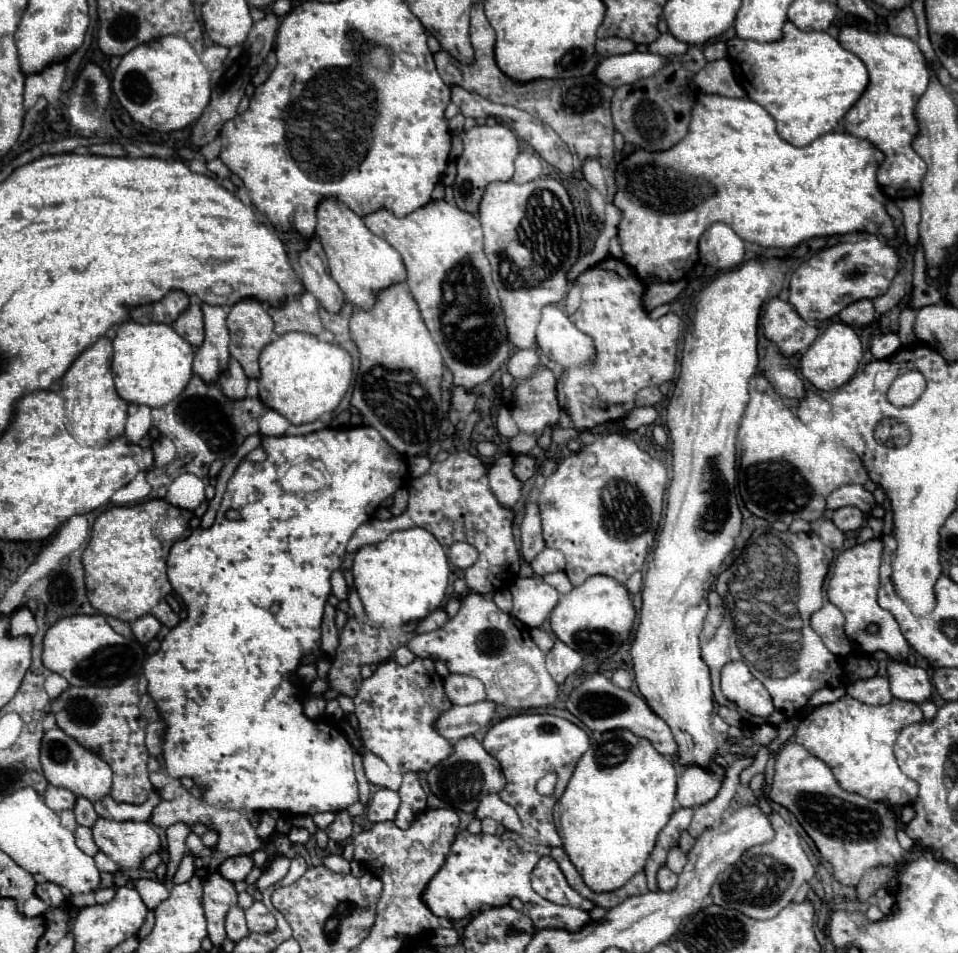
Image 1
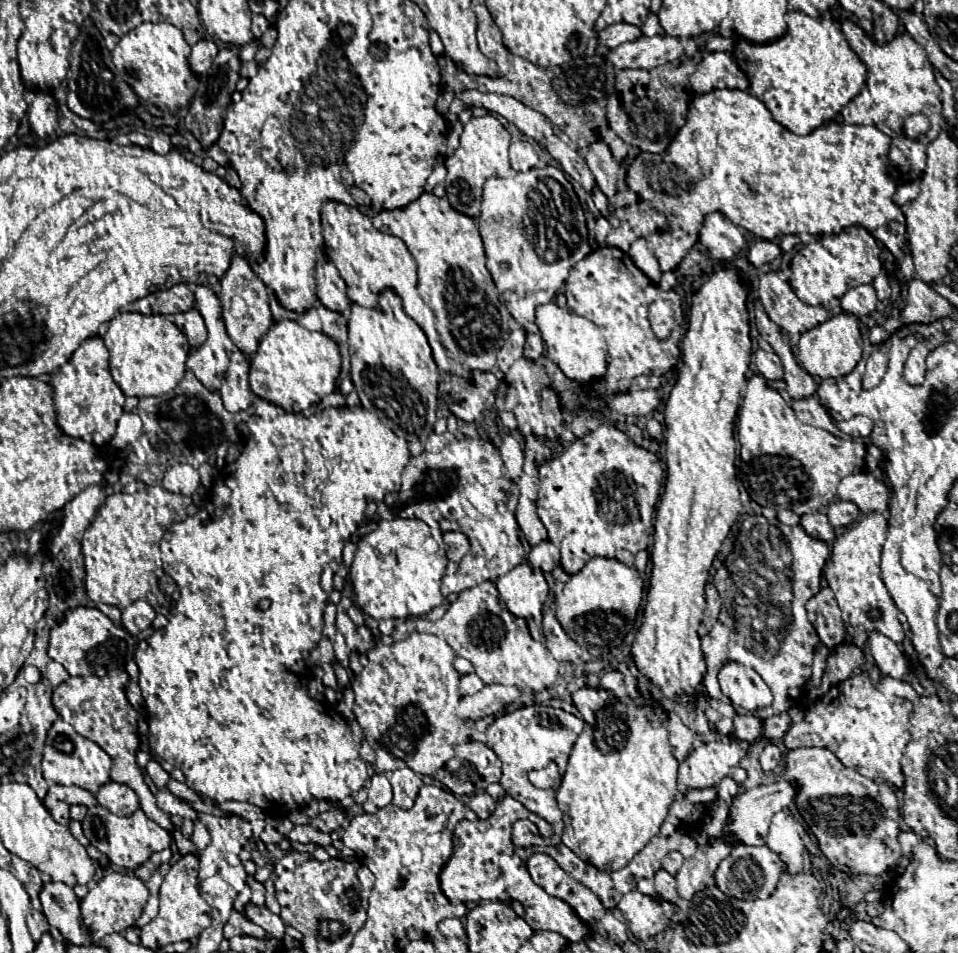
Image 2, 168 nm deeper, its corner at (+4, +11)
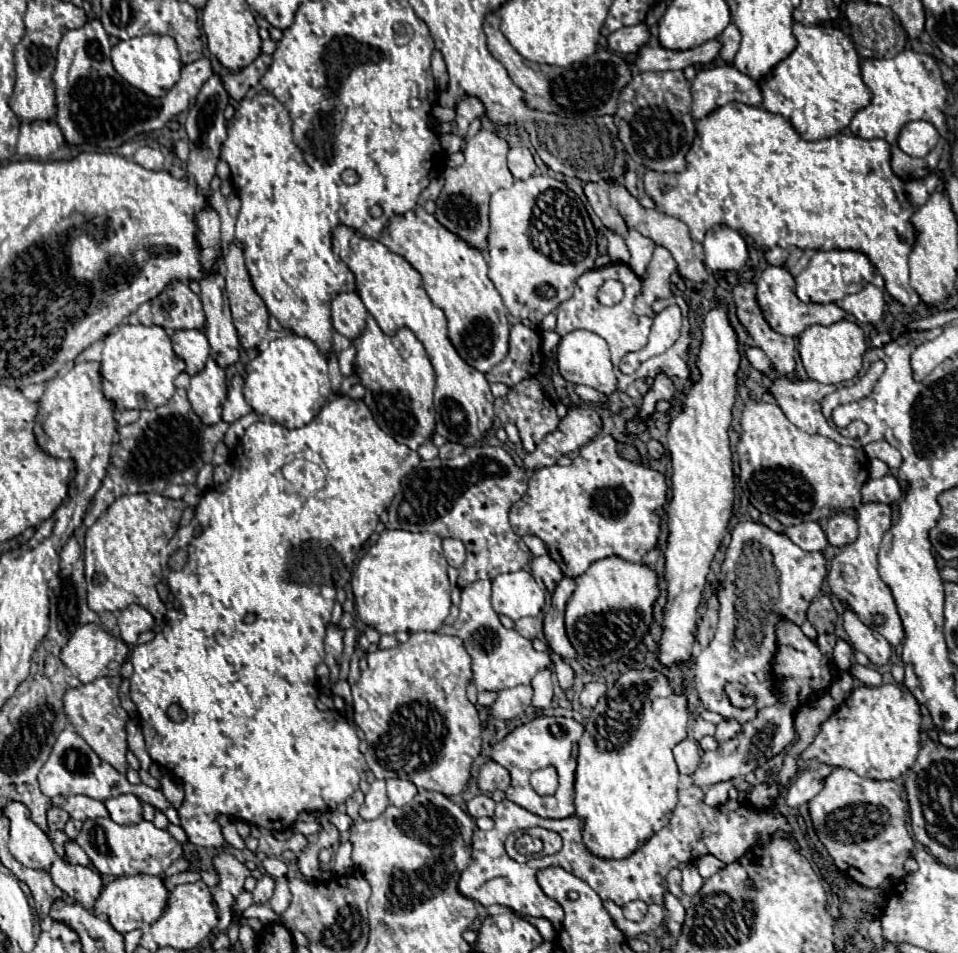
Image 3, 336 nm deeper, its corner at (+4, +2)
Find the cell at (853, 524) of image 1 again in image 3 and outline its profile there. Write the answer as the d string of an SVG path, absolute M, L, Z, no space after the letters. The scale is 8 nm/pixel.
M835 513L829 519L825 533L827 533L827 539L831 545L835 545L835 547L849 545L857 539L857 521L853 517L849 517L847 513Z

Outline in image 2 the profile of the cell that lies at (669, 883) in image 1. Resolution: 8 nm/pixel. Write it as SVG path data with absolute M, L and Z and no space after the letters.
M659 870L657 872L657 882L655 882L655 888L657 888L657 896L665 902L671 902L671 904L679 904L681 898L677 896L677 882L671 874L667 874L665 870Z

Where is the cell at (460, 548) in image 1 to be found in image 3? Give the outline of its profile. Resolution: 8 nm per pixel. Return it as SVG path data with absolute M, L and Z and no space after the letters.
M443 539L443 557L451 567L461 567L465 561L465 545L459 539Z

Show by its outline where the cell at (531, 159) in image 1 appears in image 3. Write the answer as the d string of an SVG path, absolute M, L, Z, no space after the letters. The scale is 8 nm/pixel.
M513 147L513 149L509 149L507 163L509 163L509 171L511 171L511 175L515 179L527 179L537 169L535 159L533 159L533 155L531 155L531 151L527 147Z

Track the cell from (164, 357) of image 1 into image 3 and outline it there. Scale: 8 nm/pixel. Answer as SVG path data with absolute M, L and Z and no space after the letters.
M119 325L105 339L101 375L103 391L107 399L115 401L119 411L123 409L155 409L167 403L175 393L175 377L185 371L183 359L179 359L171 347L171 337L163 327L151 325Z

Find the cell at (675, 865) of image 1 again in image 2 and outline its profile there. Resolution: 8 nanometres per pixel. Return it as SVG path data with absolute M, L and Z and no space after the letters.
M671 852L667 858L665 858L665 864L663 864L663 870L667 870L671 876L675 876L679 870L681 870L681 866L683 866L683 856L679 854L679 852Z

